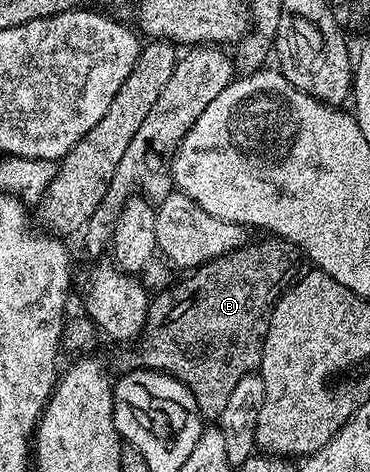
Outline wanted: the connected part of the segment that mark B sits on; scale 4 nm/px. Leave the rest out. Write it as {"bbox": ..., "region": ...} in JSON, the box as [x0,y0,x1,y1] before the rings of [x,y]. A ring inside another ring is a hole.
{"bbox":[142,238,302,421],"region":[[[253,238],[241,247],[235,247],[230,253],[195,268],[189,274],[192,275],[189,279],[184,279],[181,283],[173,282],[157,290],[148,304],[142,336],[144,355],[148,358],[147,366],[159,368],[182,380],[194,397],[196,410],[205,420],[212,419],[208,421],[219,420],[234,385],[244,375],[259,368],[272,310],[280,296],[296,282],[302,271],[302,253],[289,239],[264,238],[268,239]]]}

